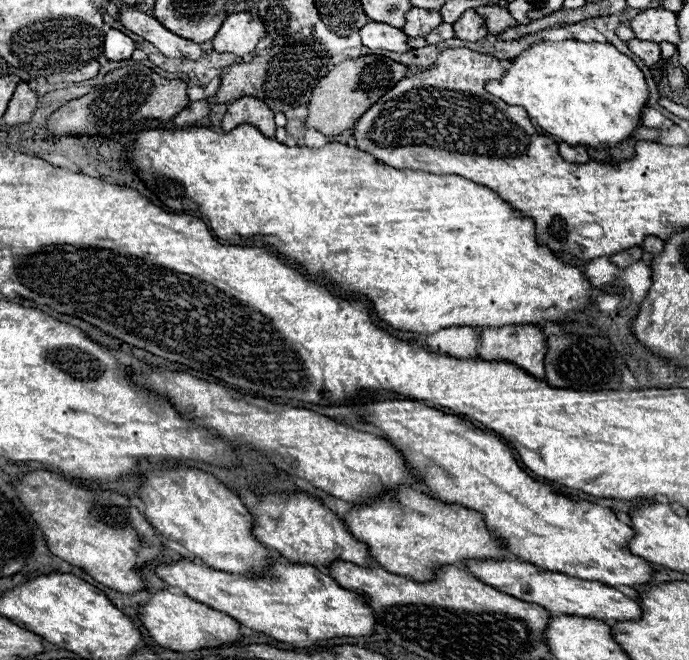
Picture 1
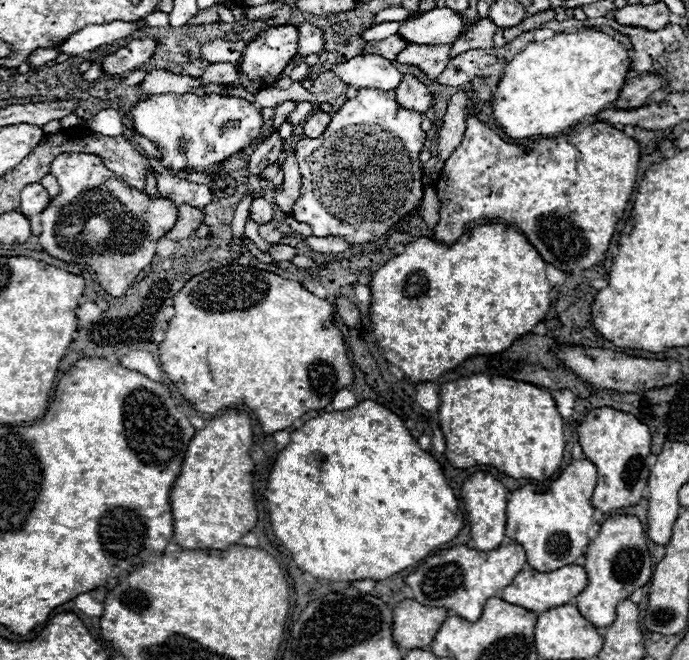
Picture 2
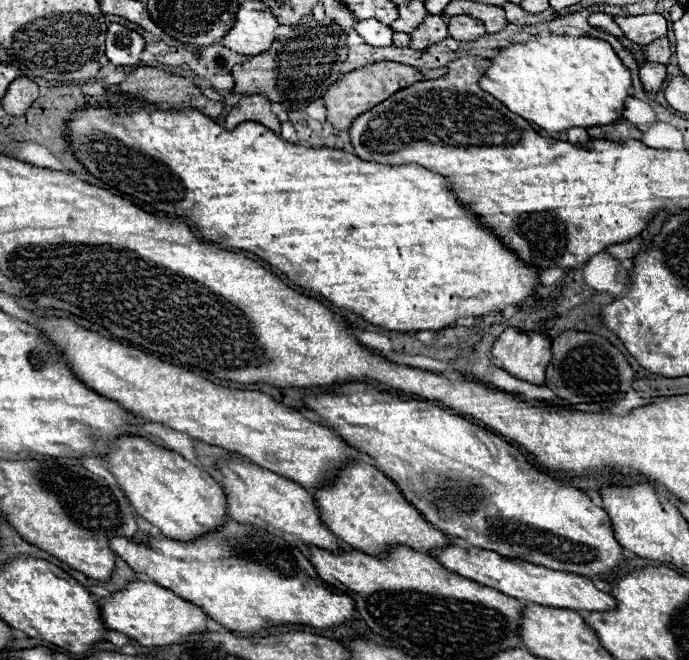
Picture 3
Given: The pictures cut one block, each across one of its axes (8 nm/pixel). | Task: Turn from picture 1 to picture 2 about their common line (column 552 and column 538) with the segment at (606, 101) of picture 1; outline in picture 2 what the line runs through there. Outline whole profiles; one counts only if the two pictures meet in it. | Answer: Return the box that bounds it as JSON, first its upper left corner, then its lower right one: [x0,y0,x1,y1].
[492,30,630,140]

